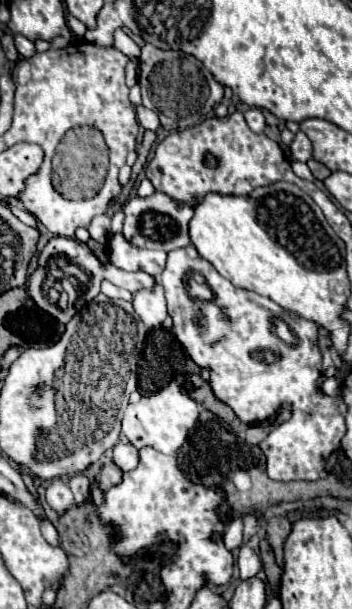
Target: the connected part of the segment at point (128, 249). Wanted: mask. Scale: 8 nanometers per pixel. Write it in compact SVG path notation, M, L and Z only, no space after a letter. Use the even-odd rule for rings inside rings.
M117 233L113 235L113 239L109 239L109 261L113 261L113 265L119 269L145 271L151 277L157 277L165 269L167 253L133 247L123 239L121 233ZM111 249L113 249L113 255L111 255Z

